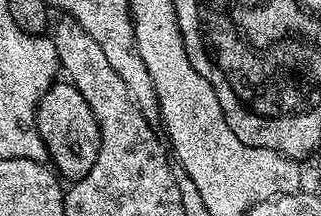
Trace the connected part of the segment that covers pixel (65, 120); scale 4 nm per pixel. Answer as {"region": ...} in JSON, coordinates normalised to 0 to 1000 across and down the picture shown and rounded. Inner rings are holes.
{"region":[[[218,380],[159,389],[153,417],[140,417],[140,435],[128,435],[121,458],[109,514],[109,579],[140,657],[168,792],[199,838],[249,833],[265,824],[265,806],[277,806],[277,787],[290,787],[290,750],[302,750],[315,676],[315,620],[302,546],[290,546],[290,509],[277,509],[277,472],[265,472],[240,398],[227,398]]]}

